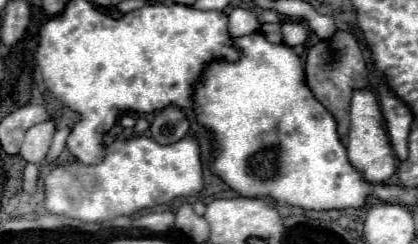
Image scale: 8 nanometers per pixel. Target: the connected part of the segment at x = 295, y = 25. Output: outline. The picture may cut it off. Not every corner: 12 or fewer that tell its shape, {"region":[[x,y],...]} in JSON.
{"region":[[284,22],[284,44],[306,42],[308,30],[302,22]]}

